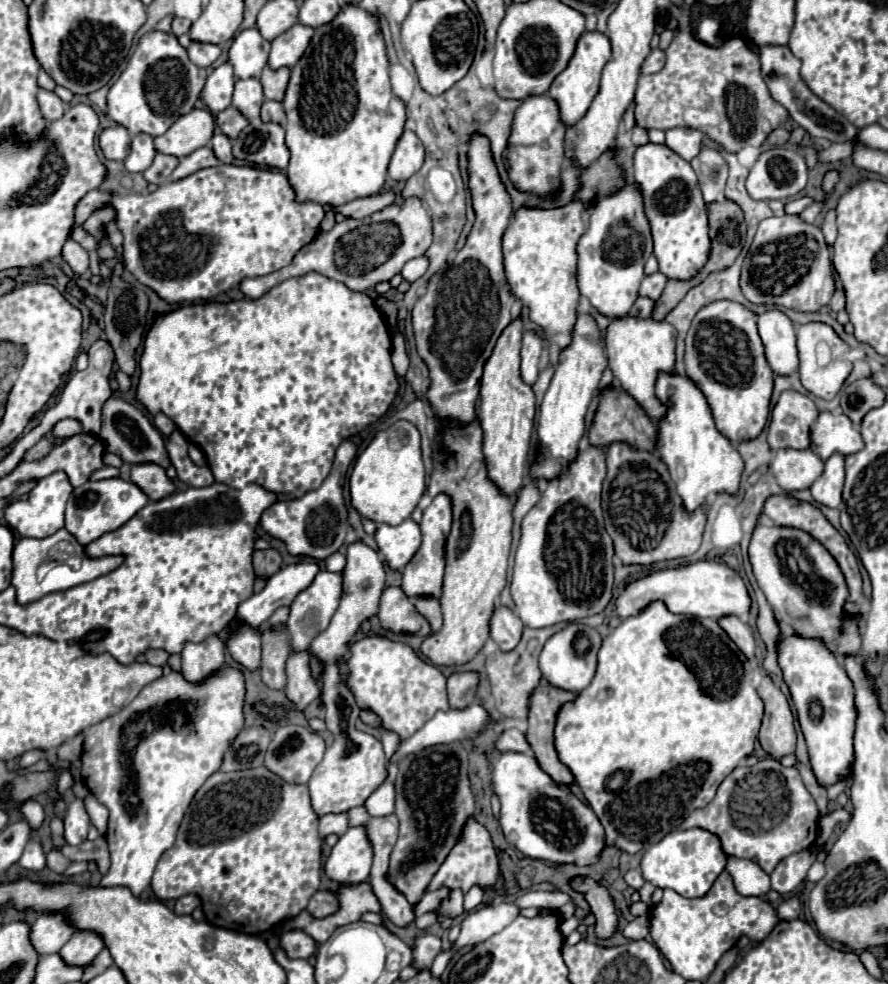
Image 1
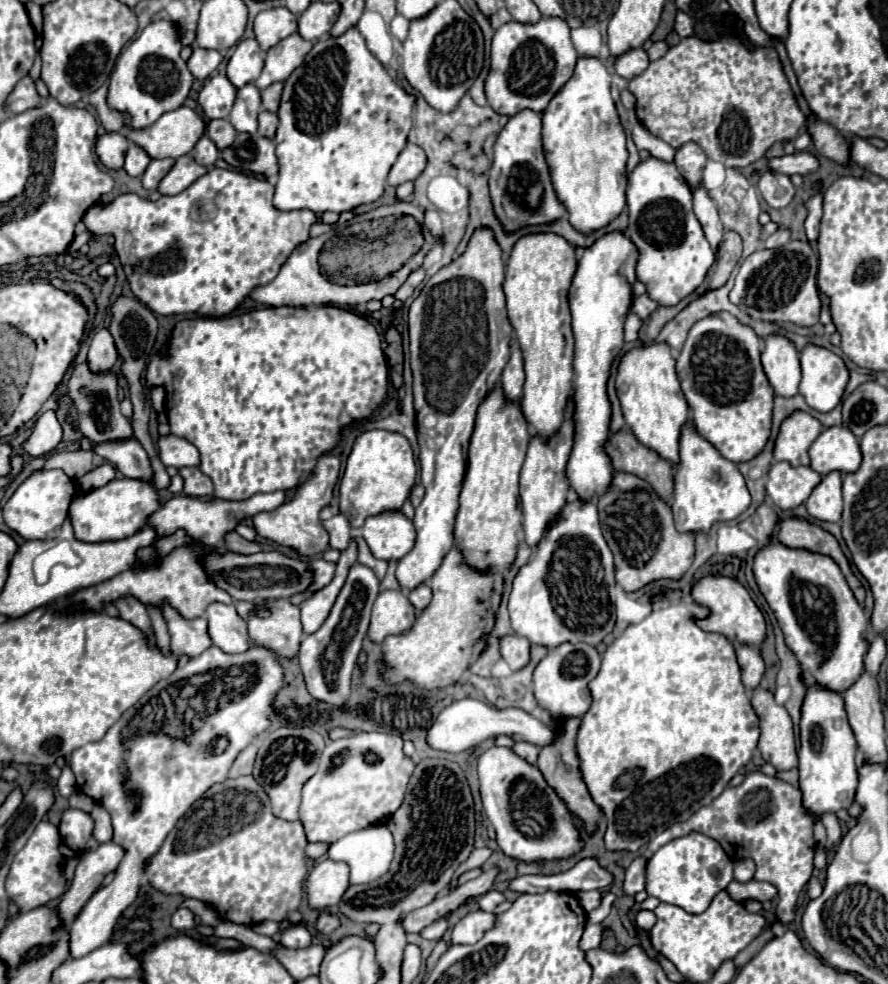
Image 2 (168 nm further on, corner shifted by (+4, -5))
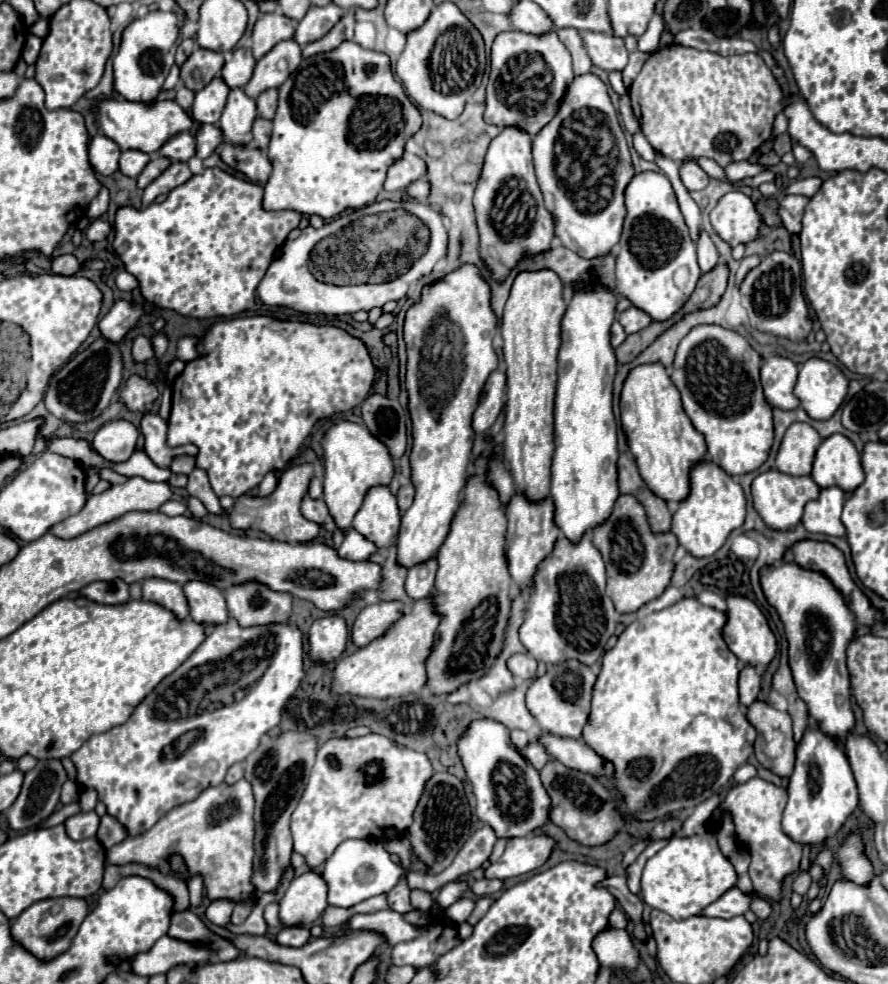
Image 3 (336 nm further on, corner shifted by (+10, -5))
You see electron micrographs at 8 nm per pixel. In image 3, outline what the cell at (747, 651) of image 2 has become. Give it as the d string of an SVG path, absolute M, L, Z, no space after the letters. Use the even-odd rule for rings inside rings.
M745 665L741 669L741 675L739 675L739 697L741 697L741 705L743 707L749 707L757 695L761 691L761 675L755 667L749 667Z

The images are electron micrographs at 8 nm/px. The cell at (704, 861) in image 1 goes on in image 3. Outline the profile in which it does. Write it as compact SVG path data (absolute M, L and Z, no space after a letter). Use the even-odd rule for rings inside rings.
M711 833L693 837L673 837L667 847L657 851L643 869L641 897L659 911L665 911L673 919L681 921L699 915L707 905L717 901L725 891L737 885L737 873L731 861L721 853L717 839Z

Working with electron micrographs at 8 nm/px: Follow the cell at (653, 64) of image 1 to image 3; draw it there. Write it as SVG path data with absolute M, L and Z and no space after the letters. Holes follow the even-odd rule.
M579 31L579 35L595 67L601 67L605 71L625 69L629 53L621 37L609 33L589 33L589 31Z

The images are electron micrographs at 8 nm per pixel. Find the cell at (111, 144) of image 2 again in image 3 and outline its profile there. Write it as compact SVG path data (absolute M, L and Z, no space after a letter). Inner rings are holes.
M95 135L89 143L89 163L99 175L111 175L117 171L119 163L119 147L105 135Z

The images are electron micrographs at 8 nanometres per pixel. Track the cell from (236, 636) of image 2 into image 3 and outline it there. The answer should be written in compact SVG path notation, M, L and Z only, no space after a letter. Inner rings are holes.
M187 581L183 591L189 603L189 617L199 623L225 623L229 619L223 593L205 581Z

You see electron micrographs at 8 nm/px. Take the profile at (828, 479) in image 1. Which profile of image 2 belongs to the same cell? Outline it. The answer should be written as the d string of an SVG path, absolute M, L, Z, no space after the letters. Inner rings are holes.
M831 471L821 483L813 489L805 507L811 517L819 521L839 521L843 503L841 503L841 473Z

